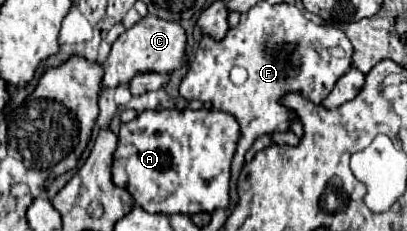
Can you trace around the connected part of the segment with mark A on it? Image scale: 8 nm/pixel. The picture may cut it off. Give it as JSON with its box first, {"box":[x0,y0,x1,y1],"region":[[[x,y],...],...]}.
{"box":[112,109,238,215],"region":[[[218,109],[142,111],[134,121],[120,127],[112,167],[114,183],[128,189],[148,213],[194,215],[226,209],[230,205],[230,163],[238,133],[236,117]]]}

